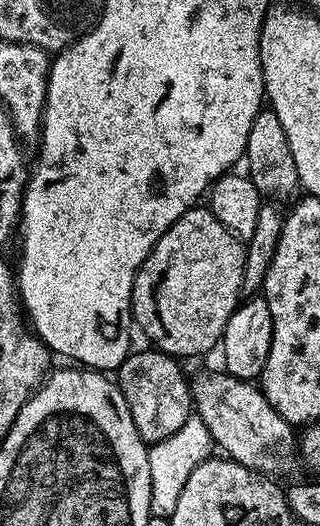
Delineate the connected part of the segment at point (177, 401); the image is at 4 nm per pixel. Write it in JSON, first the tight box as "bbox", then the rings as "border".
{"bbox":[118,349,194,444],"border":[[[147,349],[129,353],[128,359],[119,368],[118,385],[130,408],[134,428],[138,428],[142,441],[151,444],[166,440],[166,436],[174,436],[174,432],[178,432],[193,413],[194,403],[189,379],[184,379],[180,371],[181,363],[161,350]]]}

